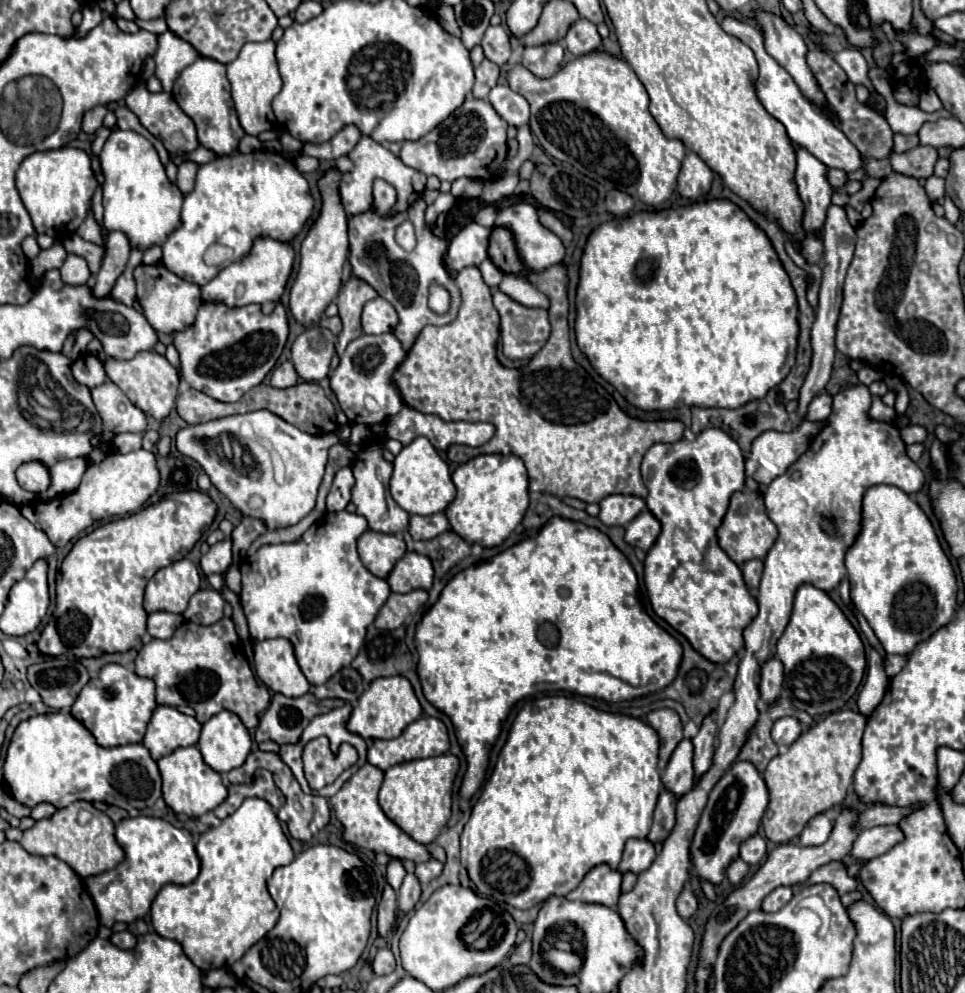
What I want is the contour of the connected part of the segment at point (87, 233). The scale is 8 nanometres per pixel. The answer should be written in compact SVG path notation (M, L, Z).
M91 207L86 219L76 230L76 234L85 241L89 241L98 245L103 245L104 240L101 235L101 227L94 219Z

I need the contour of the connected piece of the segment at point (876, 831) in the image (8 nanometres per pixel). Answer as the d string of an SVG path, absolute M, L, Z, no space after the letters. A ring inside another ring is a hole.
M874 826L858 834L852 846L852 854L858 860L872 860L876 856L886 854L902 840L904 840L904 832L900 826Z

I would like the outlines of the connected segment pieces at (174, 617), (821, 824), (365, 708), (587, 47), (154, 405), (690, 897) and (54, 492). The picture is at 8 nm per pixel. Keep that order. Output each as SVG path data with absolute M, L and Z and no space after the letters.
M154 612L148 616L148 634L152 638L170 638L182 622L184 618L180 614Z
M822 812L822 814L814 816L814 818L806 824L804 832L800 834L800 842L802 842L804 846L818 846L818 844L822 844L822 842L828 840L830 832L832 832L832 820L828 818L826 812Z
M390 676L390 678L376 678L368 690L358 698L358 704L352 710L352 716L348 720L348 730L352 734L358 734L362 738L382 738L392 740L402 734L404 726L414 722L422 716L422 708L414 696L414 690L410 682L404 676Z
M578 18L568 28L568 32L564 36L564 44L574 56L582 56L582 54L588 54L588 52L602 48L602 38L596 32L596 26L592 22Z
M146 350L146 352L138 352L130 360L108 358L104 362L104 370L106 370L106 376L116 386L120 386L124 390L124 394L132 400L134 406L138 406L146 414L154 416L156 420L166 418L170 414L170 410L174 408L180 378L178 378L178 370L166 360L166 356L162 356L162 354L154 352L154 350Z
M686 886L686 888L682 890L682 894L678 896L678 914L680 914L684 920L688 920L688 918L696 912L696 908L698 908L698 900L696 900L694 892L690 890L690 886Z
M72 458L72 460L56 462L50 468L50 488L46 492L46 498L64 496L64 494L70 494L72 490L76 490L86 468L88 468L86 458Z

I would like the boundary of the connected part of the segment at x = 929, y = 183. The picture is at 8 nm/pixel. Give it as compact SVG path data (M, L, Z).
M932 175L926 179L924 189L931 202L934 203L946 194L945 179Z

